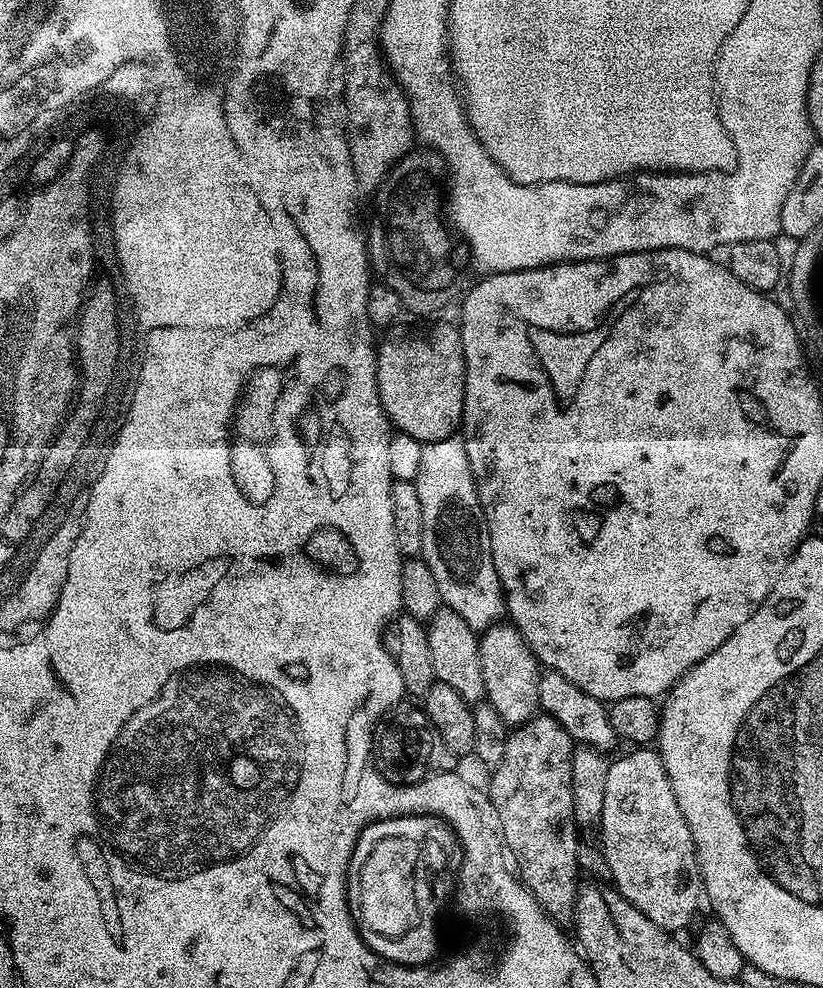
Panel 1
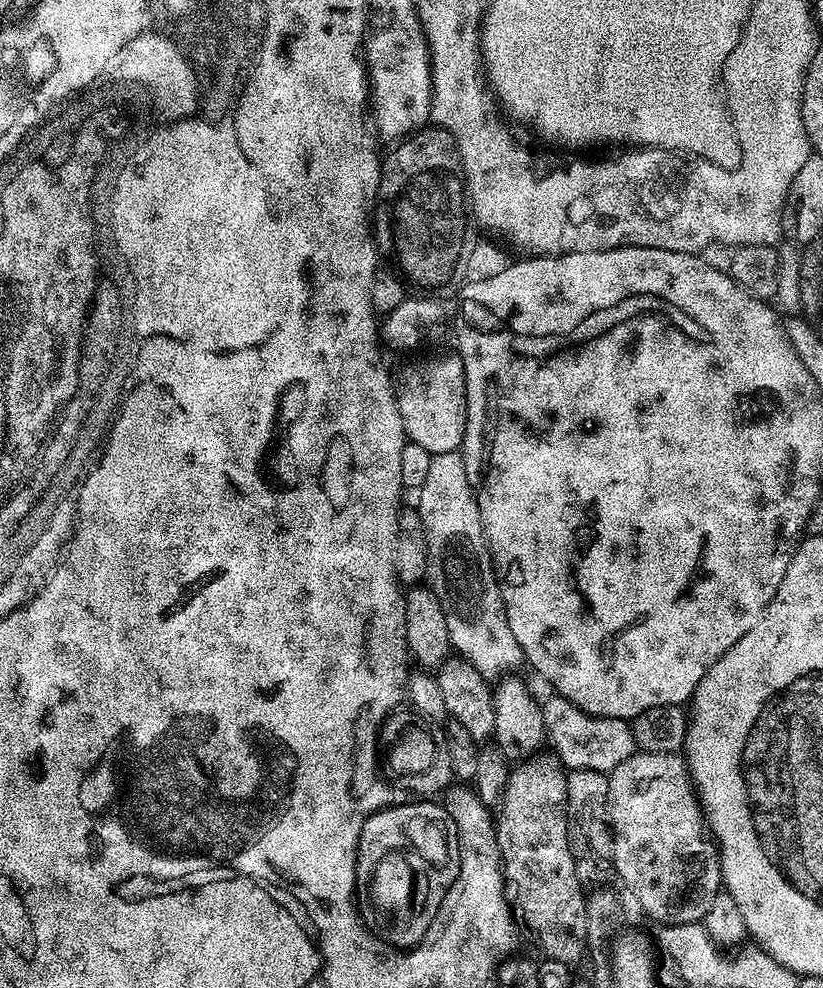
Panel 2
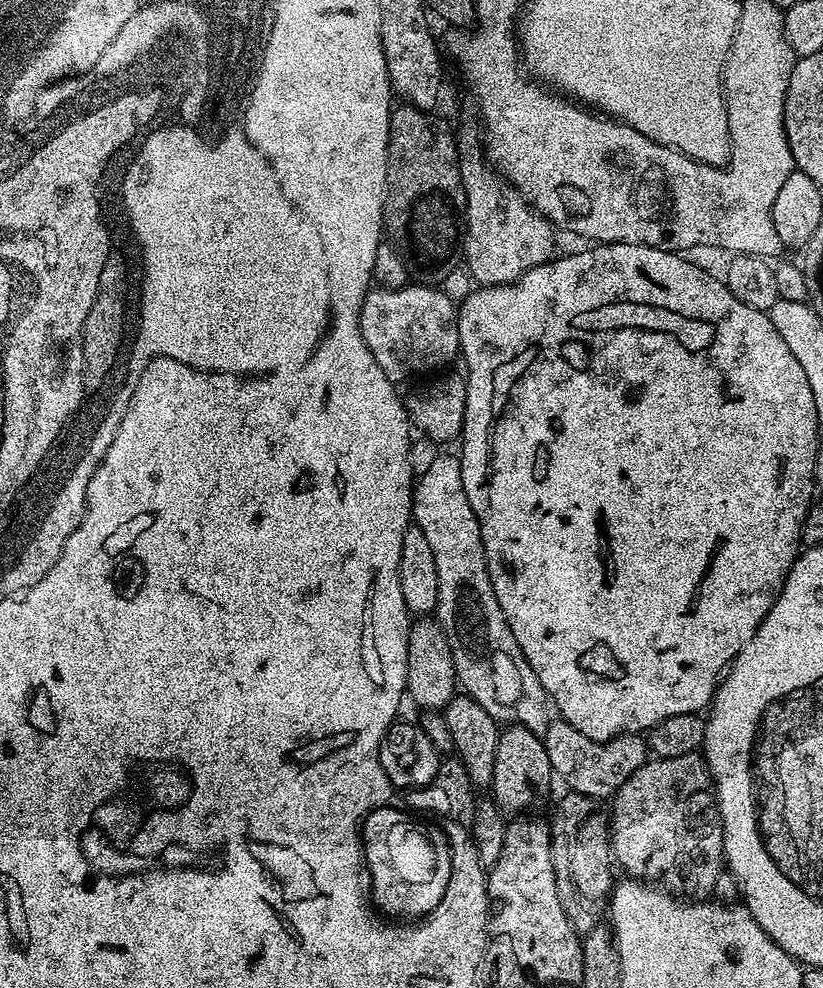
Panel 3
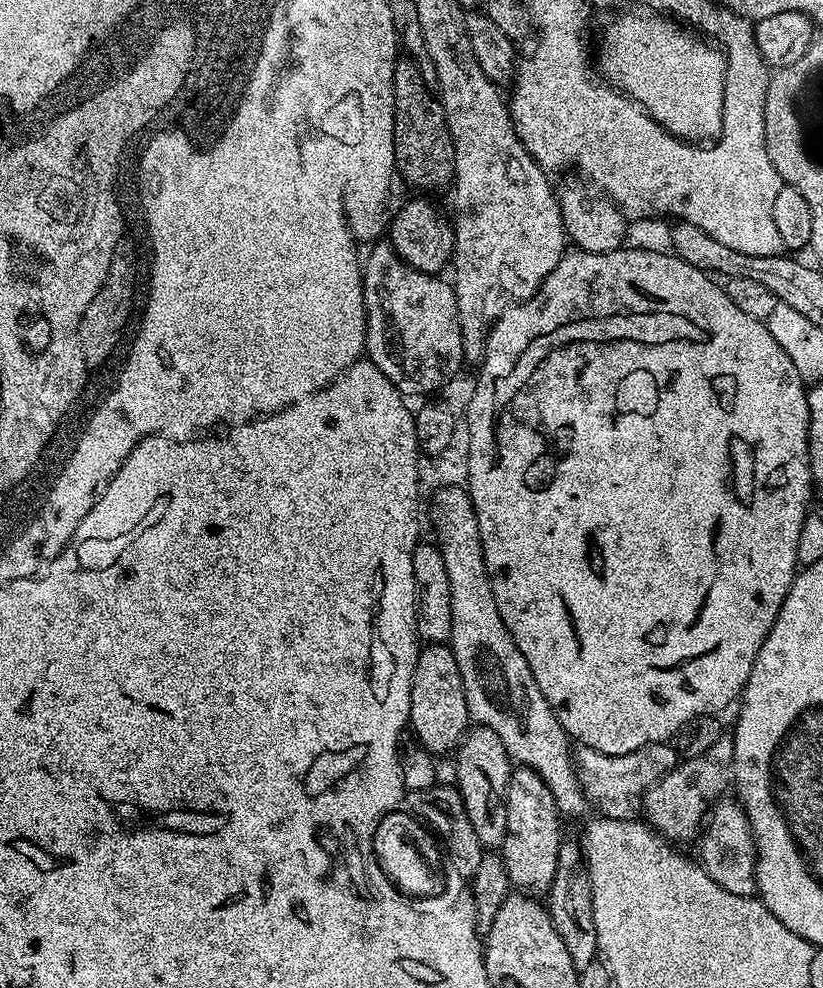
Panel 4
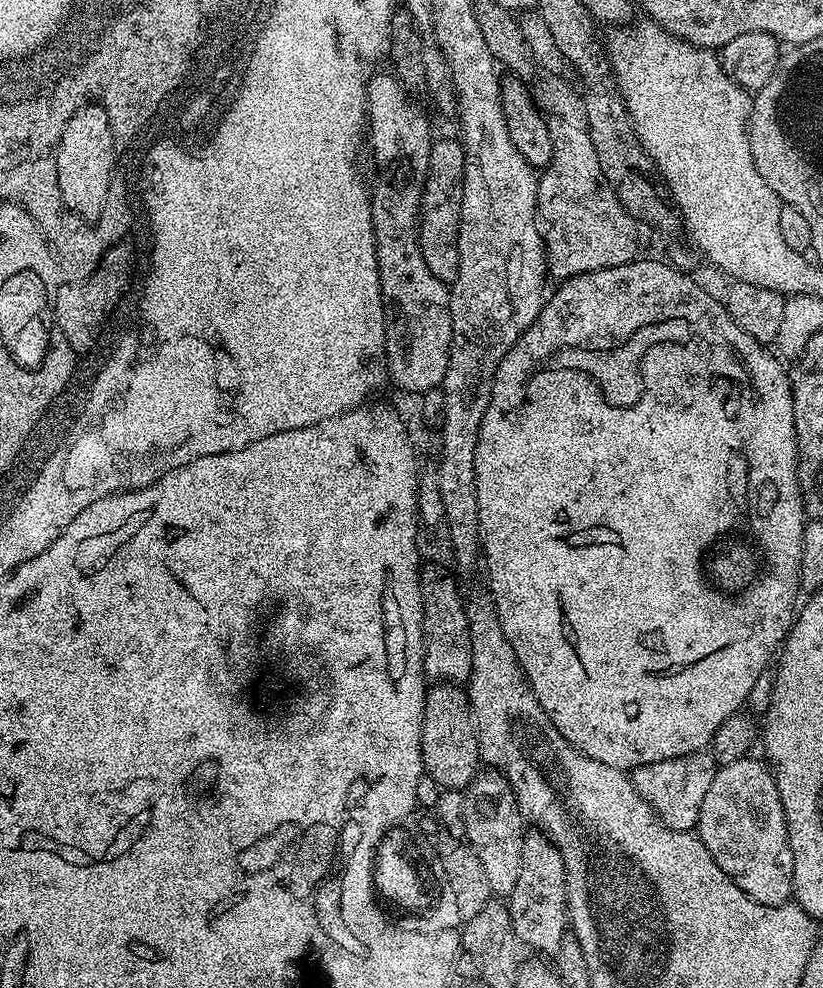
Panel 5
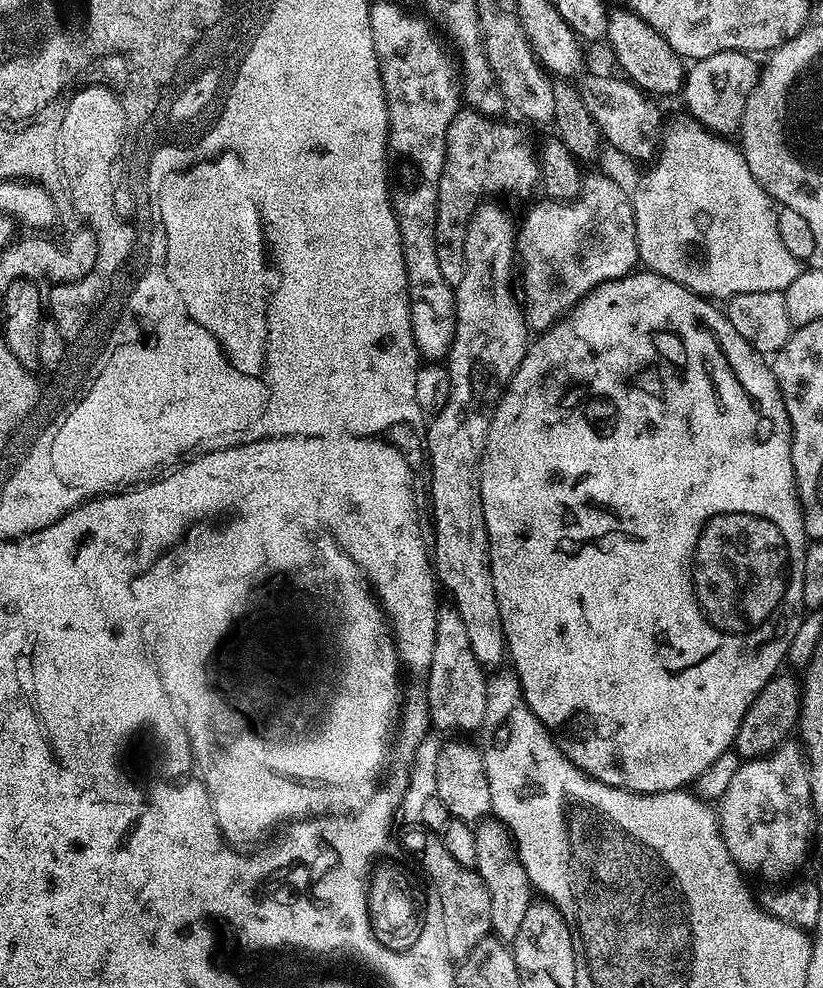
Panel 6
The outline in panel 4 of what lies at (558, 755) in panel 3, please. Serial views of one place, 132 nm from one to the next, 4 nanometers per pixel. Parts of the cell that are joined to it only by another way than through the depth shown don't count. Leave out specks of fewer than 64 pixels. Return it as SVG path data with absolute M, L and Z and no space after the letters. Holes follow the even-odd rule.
M671 743L647 744L630 754L602 754L593 748L577 747L574 752L576 776L584 787L588 803L610 820L631 820L641 811L644 793L678 763Z

